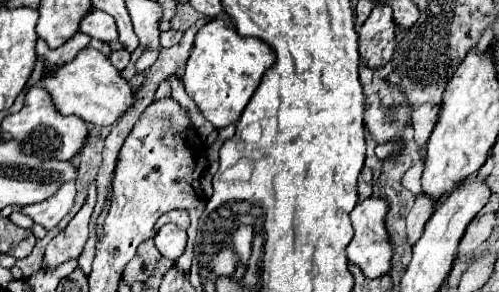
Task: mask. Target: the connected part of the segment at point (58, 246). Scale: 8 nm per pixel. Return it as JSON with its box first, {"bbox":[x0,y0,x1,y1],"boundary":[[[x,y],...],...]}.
{"bbox":[43,182,97,270],"boundary":[[[91,182],[83,208],[75,214],[75,218],[67,224],[67,228],[47,244],[43,262],[47,264],[49,270],[57,268],[59,264],[71,258],[79,258],[83,244],[87,242],[87,226],[89,226],[91,212],[95,208],[95,198],[97,198],[97,190],[95,190],[95,182]]]}

